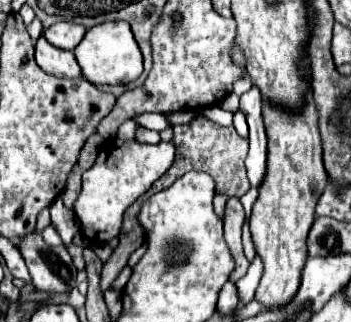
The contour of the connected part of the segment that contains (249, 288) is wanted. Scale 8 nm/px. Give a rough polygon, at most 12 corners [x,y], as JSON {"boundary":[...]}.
{"boundary":[[255,255],[247,275],[237,281],[243,303],[255,297],[263,261]]}

